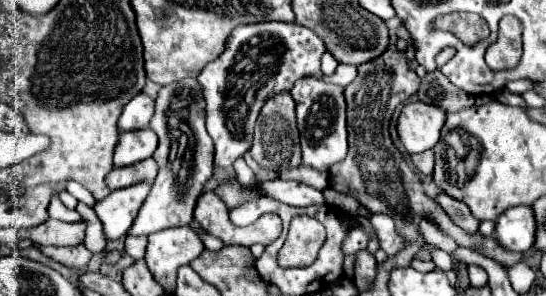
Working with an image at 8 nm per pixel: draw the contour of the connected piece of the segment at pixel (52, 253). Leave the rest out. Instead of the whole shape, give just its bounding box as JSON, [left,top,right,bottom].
[38,245,92,267]

